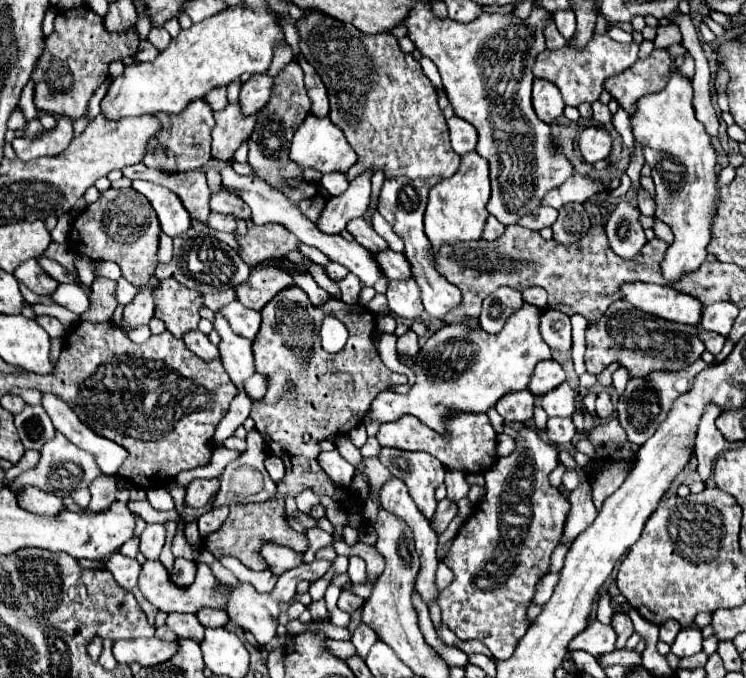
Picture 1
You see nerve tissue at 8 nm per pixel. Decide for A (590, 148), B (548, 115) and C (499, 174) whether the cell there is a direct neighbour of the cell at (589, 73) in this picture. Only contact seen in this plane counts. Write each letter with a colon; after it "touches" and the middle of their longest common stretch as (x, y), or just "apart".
A: apart
B: touches (555, 85)
C: touches (534, 62)

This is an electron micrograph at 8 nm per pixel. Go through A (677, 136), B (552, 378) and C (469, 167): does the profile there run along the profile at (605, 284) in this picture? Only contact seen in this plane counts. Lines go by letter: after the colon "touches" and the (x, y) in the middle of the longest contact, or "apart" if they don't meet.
A: touches (660, 263)
B: apart
C: touches (454, 242)

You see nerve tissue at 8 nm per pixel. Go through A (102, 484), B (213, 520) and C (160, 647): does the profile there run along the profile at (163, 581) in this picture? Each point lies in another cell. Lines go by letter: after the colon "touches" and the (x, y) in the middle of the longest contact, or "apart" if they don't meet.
A: apart
B: apart
C: apart

